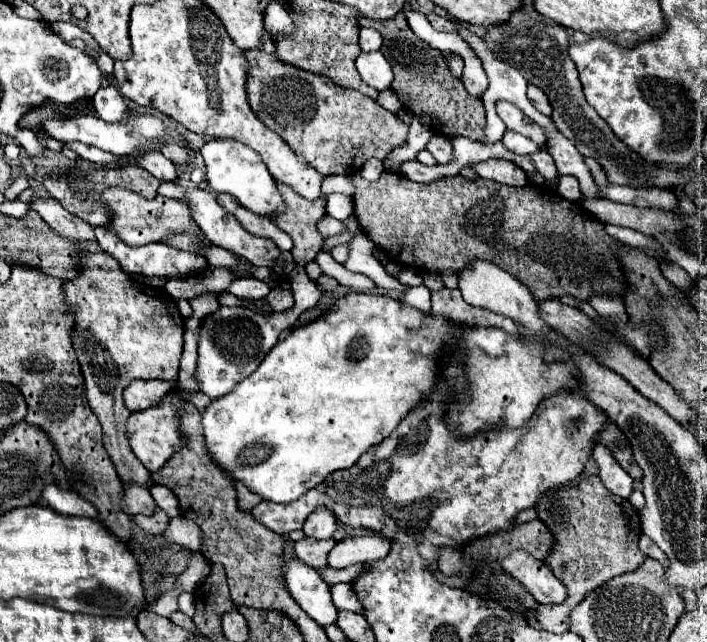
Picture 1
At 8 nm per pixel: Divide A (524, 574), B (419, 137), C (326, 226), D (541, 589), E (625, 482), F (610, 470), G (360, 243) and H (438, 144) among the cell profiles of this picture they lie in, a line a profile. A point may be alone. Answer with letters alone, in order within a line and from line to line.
A D
B
C
E F
G
H

